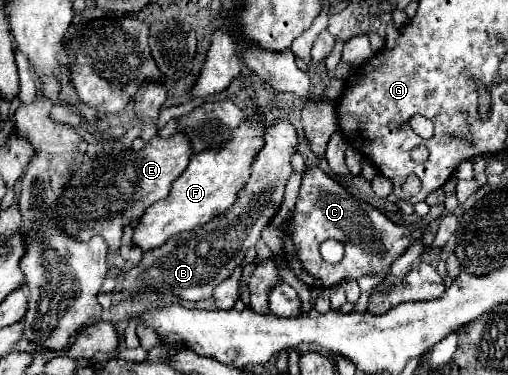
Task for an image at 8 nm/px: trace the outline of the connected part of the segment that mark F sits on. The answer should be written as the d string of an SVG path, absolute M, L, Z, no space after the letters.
M249 119L249 125L245 123L239 125L239 129L235 129L233 139L225 147L195 153L183 175L173 181L169 197L149 205L145 213L139 217L139 221L133 227L133 245L147 253L165 245L167 239L177 237L183 231L197 229L213 217L225 213L225 209L229 209L235 203L235 195L241 189L241 185L249 179L249 165L255 153L261 149L261 145L263 127Z

